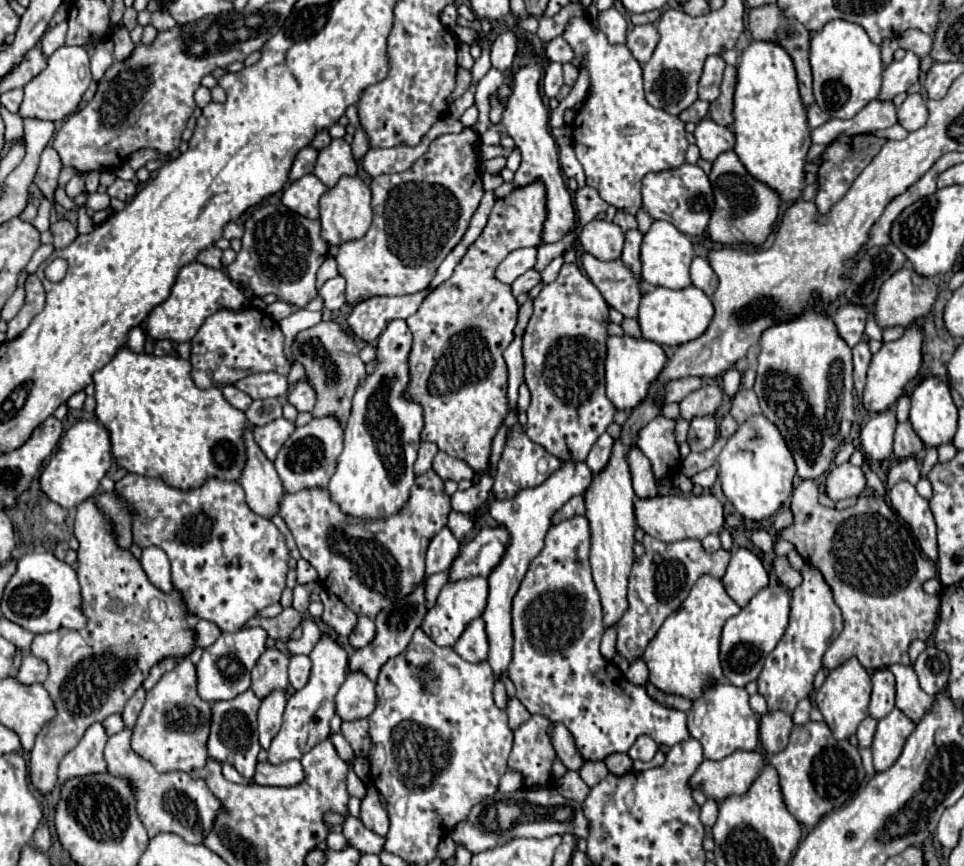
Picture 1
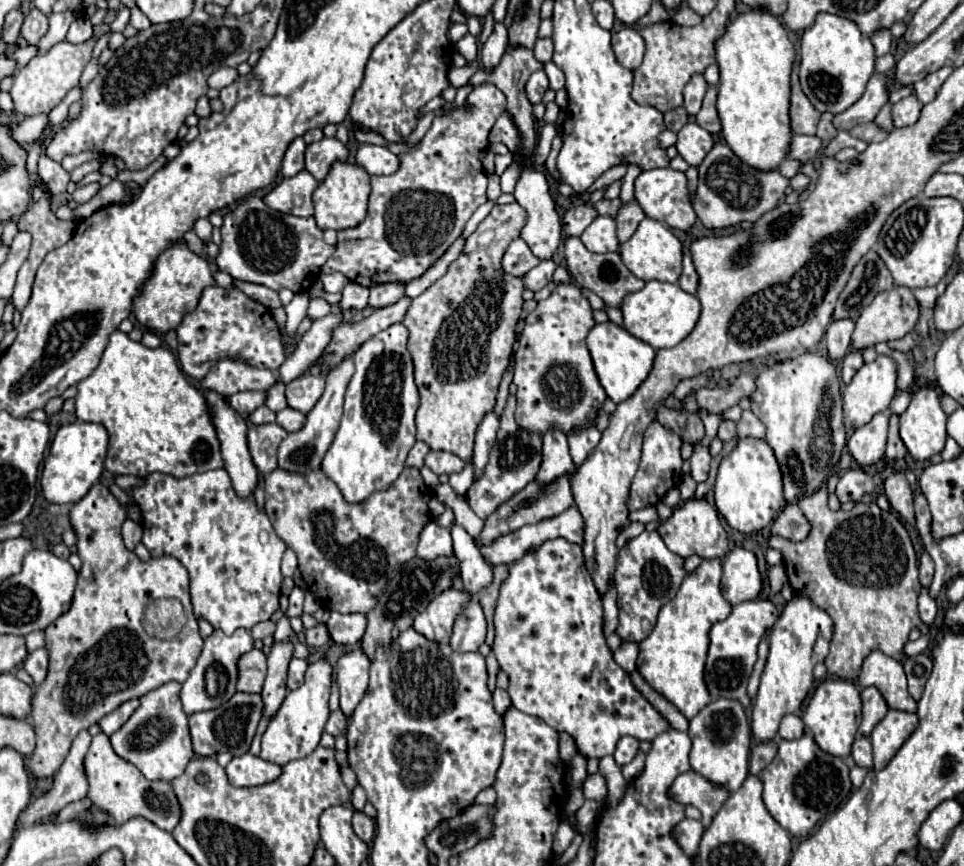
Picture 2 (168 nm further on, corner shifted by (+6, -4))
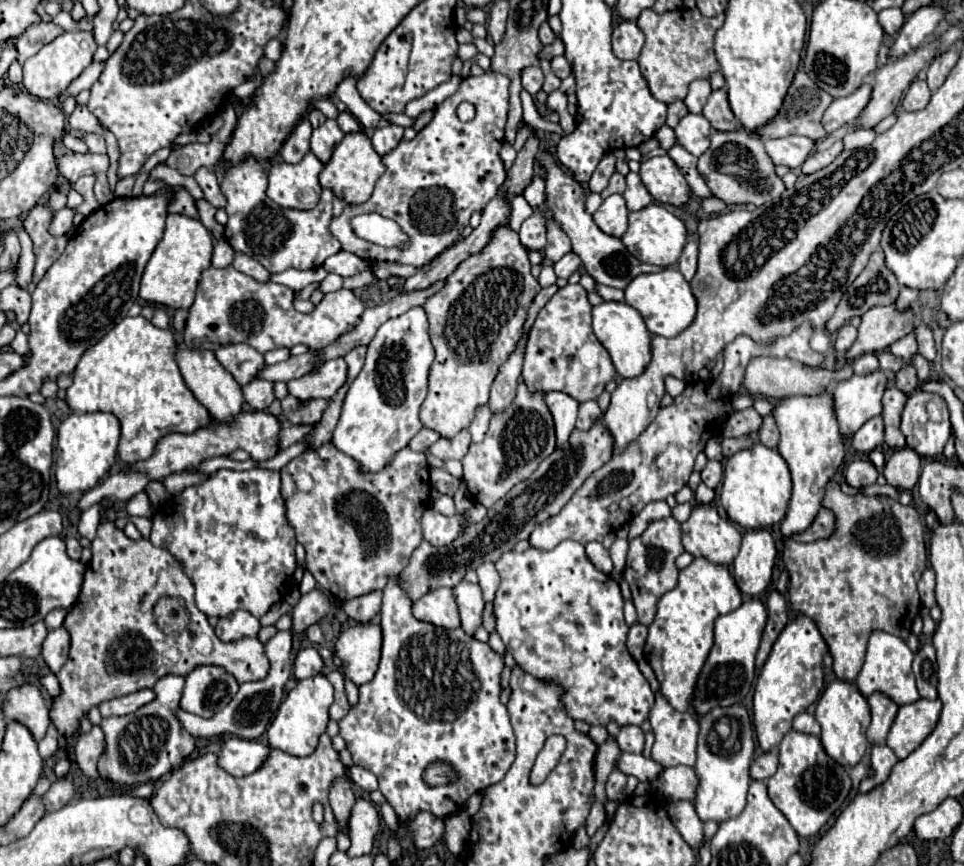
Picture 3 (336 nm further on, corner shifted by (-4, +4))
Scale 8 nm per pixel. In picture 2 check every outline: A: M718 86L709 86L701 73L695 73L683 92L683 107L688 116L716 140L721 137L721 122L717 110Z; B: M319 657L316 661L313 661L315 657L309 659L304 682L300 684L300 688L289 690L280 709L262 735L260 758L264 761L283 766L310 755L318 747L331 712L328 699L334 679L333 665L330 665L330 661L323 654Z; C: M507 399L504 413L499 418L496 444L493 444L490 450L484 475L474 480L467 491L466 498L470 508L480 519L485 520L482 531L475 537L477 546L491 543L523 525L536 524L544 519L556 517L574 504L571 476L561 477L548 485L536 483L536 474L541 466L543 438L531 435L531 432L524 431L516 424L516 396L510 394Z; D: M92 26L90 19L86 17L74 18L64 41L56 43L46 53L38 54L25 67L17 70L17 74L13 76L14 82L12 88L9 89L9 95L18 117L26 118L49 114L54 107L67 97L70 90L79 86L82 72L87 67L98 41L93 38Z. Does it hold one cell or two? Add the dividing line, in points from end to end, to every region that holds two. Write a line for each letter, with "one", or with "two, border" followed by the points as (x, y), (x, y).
A: two, border (709, 86), (705, 90), (701, 107), (694, 118)
B: one
C: two, border (534, 480), (502, 502), (484, 519)
D: two, border (92, 37), (78, 44), (64, 40)

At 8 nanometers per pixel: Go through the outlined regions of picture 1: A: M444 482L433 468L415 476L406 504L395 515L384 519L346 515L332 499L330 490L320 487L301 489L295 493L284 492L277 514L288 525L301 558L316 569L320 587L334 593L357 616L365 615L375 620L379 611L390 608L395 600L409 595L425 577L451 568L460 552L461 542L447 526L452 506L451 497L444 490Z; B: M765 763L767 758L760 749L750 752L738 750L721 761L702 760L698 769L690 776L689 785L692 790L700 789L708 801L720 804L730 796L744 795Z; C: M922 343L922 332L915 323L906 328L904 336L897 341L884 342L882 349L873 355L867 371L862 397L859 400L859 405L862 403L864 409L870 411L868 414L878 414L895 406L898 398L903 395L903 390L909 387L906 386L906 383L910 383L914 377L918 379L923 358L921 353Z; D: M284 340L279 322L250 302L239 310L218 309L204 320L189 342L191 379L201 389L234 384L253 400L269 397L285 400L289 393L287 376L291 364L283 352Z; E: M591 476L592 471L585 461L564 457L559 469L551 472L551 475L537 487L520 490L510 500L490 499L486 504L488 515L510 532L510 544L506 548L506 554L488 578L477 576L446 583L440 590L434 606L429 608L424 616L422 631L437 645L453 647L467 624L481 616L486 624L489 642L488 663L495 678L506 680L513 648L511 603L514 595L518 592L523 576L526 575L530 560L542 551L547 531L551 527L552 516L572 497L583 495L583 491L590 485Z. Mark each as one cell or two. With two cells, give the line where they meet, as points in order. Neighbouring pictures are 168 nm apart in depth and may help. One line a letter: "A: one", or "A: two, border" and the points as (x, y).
A: two, border (446, 526), (427, 545), (424, 556), (424, 574), (426, 576)
B: one
C: one
D: two, border (286, 376), (274, 370), (254, 371), (238, 378), (232, 383)
E: two, border (487, 578), (487, 598), (481, 616)

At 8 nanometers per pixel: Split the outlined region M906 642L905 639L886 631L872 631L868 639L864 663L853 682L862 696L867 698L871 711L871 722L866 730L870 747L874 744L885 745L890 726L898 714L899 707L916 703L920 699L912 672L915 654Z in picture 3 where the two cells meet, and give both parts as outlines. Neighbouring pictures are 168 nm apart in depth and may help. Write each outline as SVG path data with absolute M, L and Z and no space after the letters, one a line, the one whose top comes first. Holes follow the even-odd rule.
M872 631L868 639L864 663L853 682L864 698L876 692L882 693L894 701L898 708L909 705L909 703L916 703L920 699L912 672L915 654L906 642L905 639L886 633L886 631Z
M873 693L867 698L868 707L871 711L871 722L866 730L869 746L874 744L885 745L890 726L898 714L898 705L882 693Z

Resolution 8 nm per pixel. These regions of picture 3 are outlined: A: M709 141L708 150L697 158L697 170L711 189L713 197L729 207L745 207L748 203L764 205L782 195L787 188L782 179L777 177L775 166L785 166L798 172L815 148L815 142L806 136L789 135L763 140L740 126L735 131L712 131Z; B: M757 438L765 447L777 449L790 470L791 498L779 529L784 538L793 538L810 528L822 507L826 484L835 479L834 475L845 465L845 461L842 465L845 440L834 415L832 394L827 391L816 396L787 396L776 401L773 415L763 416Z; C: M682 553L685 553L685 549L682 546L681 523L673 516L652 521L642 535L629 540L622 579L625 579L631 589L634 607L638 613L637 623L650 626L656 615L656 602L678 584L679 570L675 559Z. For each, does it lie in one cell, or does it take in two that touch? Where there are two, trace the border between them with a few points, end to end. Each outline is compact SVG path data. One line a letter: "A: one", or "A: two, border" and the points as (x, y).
A: two, border (763, 140), (762, 144), (765, 152), (774, 166)
B: two, border (773, 415), (779, 435), (777, 448)
C: one

